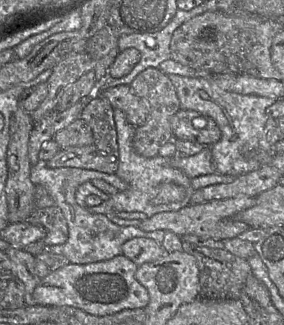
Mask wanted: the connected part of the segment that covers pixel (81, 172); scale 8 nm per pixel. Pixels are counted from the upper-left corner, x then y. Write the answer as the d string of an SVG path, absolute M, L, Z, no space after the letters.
M39 163L31 167L30 180L35 186L46 192L55 201L65 201L75 209L75 193L77 188L93 179L100 179L118 192L123 192L128 188L128 184L117 176L117 174L106 174L94 170L81 168L50 168L46 163Z

